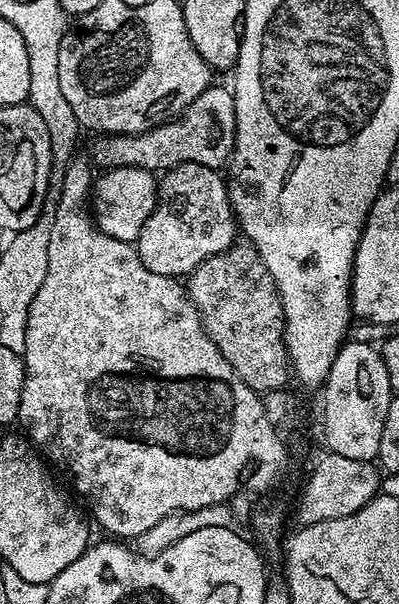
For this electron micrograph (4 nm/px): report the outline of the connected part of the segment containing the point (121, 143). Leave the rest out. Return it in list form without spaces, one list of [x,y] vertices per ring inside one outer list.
[[[211,84],[177,117],[142,134],[106,134],[94,137],[92,161],[101,168],[130,166],[154,172],[174,170],[179,164],[203,164],[220,171],[233,155],[235,100],[228,85]]]

